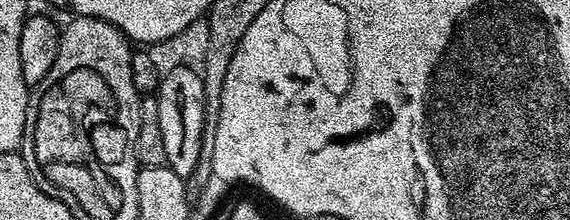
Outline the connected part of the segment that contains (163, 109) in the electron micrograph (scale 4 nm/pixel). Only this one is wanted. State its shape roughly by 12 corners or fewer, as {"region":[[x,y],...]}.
{"region":[[161,76],[158,115],[166,164],[188,179],[198,163],[203,79]]}

